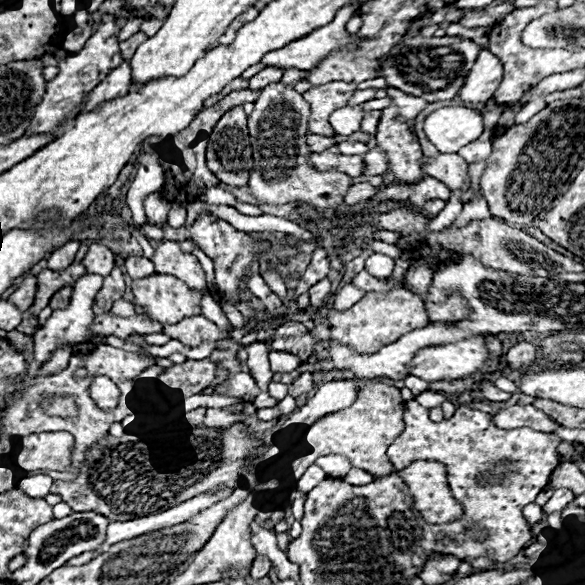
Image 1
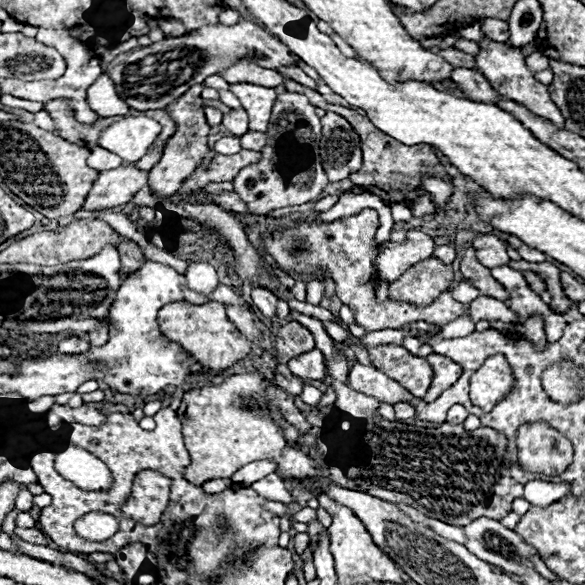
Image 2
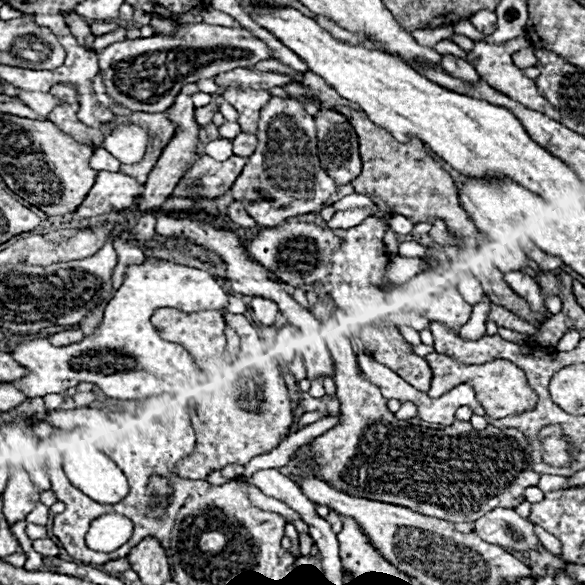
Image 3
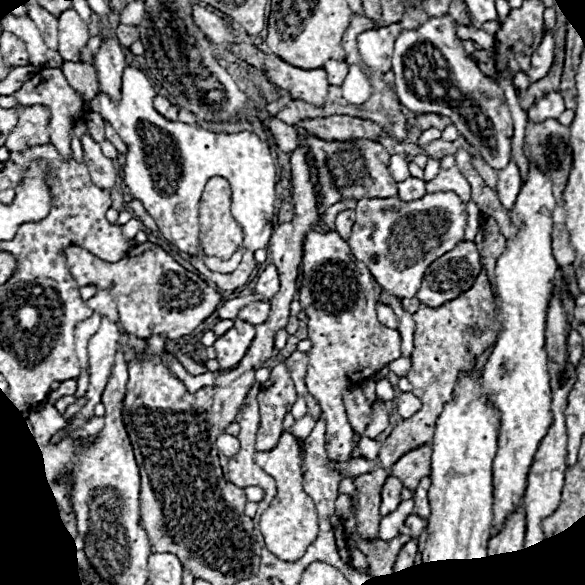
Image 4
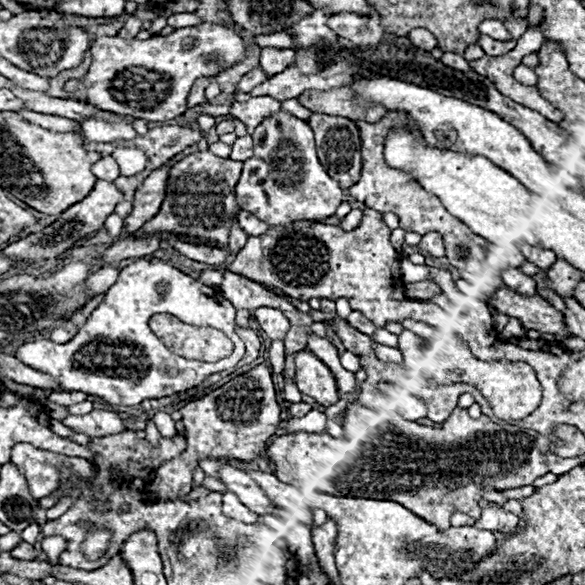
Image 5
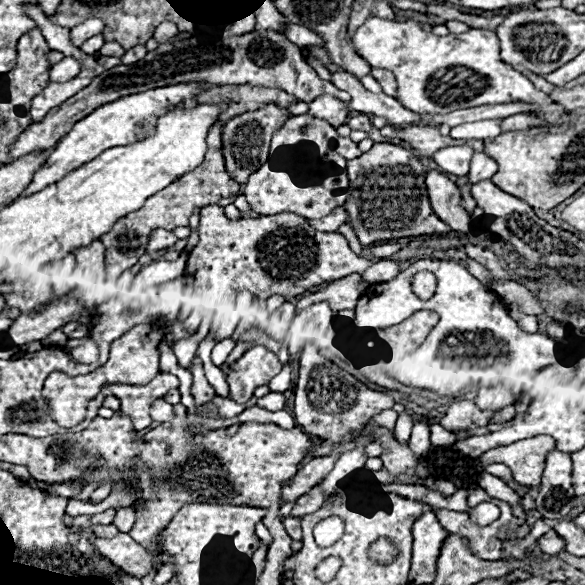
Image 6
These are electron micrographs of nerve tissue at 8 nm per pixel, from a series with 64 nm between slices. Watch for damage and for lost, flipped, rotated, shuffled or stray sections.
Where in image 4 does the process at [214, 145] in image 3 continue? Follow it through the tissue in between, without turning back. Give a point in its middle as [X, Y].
[398, 172]

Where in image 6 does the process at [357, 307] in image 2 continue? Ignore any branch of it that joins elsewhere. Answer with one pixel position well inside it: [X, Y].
[281, 254]

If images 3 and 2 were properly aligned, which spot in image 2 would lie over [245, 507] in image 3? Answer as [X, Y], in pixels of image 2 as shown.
[241, 513]

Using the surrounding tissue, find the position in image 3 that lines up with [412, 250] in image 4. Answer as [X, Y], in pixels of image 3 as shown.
[298, 168]

